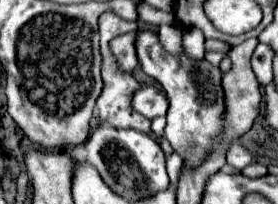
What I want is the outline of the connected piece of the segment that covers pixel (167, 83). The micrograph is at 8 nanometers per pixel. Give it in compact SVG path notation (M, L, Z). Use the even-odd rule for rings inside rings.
M138 31L136 35L136 55L140 67L146 75L154 77L166 91L168 97L168 125L164 129L164 137L172 143L174 151L182 155L182 159L196 167L206 157L206 151L214 143L214 137L222 131L222 111L224 111L224 95L220 87L220 69L212 67L208 61L192 61L186 55L176 59L168 51L162 49L158 35L152 31Z

